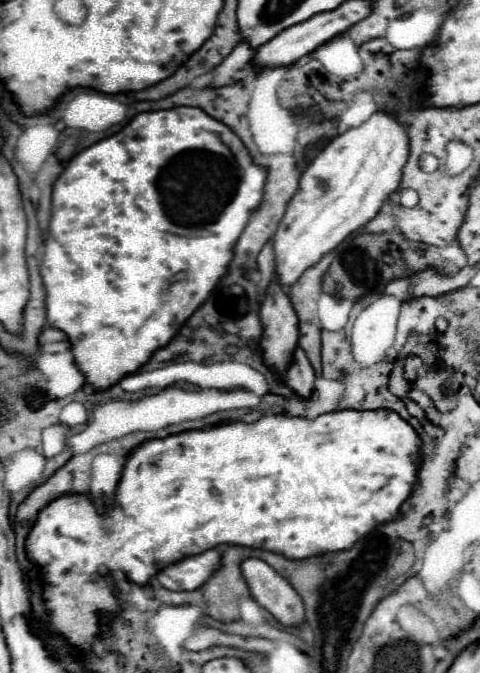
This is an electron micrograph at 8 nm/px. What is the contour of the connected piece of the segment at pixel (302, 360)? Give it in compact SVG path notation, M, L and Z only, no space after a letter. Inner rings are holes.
M297 347L293 351L293 361L285 371L285 383L297 395L309 397L309 393L313 393L313 381L315 381L313 367L309 365L309 359L305 357L305 351L301 347Z

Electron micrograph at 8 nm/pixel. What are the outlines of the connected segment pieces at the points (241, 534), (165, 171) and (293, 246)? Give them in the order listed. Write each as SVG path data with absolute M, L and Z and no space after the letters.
M341 409L333 413L323 413L315 419L275 413L275 415L263 415L253 423L237 421L237 423L217 425L213 429L183 431L177 435L169 435L165 439L149 439L139 447L135 447L127 457L121 485L117 485L115 491L113 509L99 511L99 507L93 503L91 497L59 497L57 501L53 501L53 505L47 505L39 513L37 525L33 525L33 533L29 533L29 557L33 557L37 565L41 565L45 575L43 599L49 609L49 627L59 635L65 635L69 643L79 651L89 651L91 647L97 645L97 641L93 641L93 637L97 637L97 625L93 625L93 609L113 609L113 605L117 605L117 601L113 601L113 589L109 589L109 585L93 585L93 573L99 573L99 565L107 565L109 571L121 569L129 581L145 585L145 581L149 581L153 573L157 573L157 565L165 565L165 561L173 563L179 561L183 555L201 553L217 545L243 545L251 549L265 549L271 553L281 553L287 559L307 559L323 553L351 549L371 529L399 517L401 505L409 499L413 485L417 483L417 475L421 469L419 449L421 449L421 437L417 435L417 431L391 409L371 409L371 411Z
M173 107L163 111L139 113L129 121L119 133L97 141L95 145L79 151L63 169L63 173L53 183L53 209L47 231L47 241L43 243L43 261L41 261L41 279L45 287L47 303L47 323L55 329L67 333L71 341L71 351L77 367L83 371L85 381L93 385L95 391L103 391L115 385L121 377L135 373L143 367L149 357L165 347L181 325L209 299L211 291L217 287L221 277L227 273L233 259L233 247L243 233L251 213L263 201L263 189L267 181L267 167L257 165L249 155L243 141L219 119L207 115L199 107Z
M375 111L375 113L371 115L371 119L367 119L363 125L353 127L353 129L349 129L349 131L345 131L345 133L339 133L339 135L309 163L309 167L305 169L305 173L303 173L301 179L299 179L299 189L297 189L297 193L291 197L291 201L289 201L289 205L287 205L287 211L285 211L285 215L283 215L283 219L281 219L279 227L277 227L277 231L275 231L275 235L273 235L273 241L275 241L275 255L277 255L275 273L281 273L281 285L293 285L293 283L295 283L309 267L313 267L323 255L331 253L339 243L343 243L351 233L355 233L357 229L361 229L363 225L367 225L367 223L381 211L383 203L391 197L391 193L395 193L395 191L399 189L401 173L403 173L405 163L407 163L407 157L409 157L409 135L407 135L405 125L403 125L401 121L397 121L391 111Z

